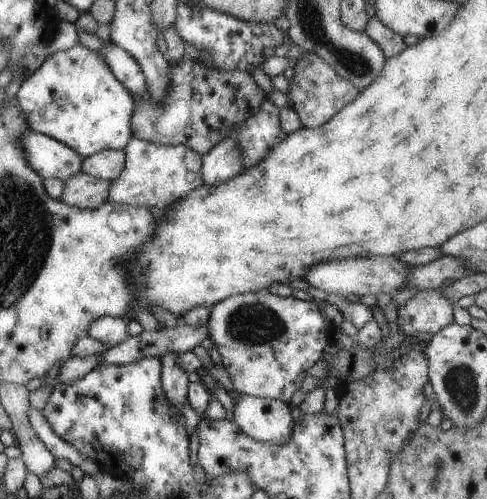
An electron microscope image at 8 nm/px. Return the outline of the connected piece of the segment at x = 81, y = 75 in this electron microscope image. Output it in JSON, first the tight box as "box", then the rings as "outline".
{"box":[17,44,134,157],"outline":[[[76,44],[68,51],[49,55],[36,71],[26,77],[17,92],[18,107],[26,123],[36,133],[53,137],[71,147],[81,157],[90,157],[105,149],[124,150],[132,135],[130,121],[134,113],[133,95],[116,79],[98,51]]]}

